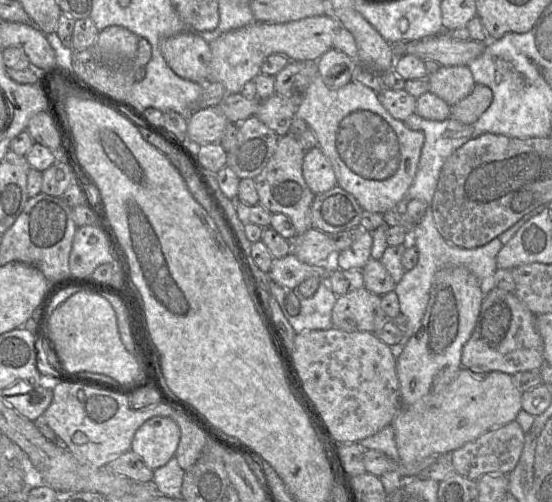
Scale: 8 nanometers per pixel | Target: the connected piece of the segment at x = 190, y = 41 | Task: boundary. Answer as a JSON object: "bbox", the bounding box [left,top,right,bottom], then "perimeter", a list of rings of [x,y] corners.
{"bbox":[160,33,211,84],"perimeter":[[[181,33],[167,37],[160,43],[160,52],[180,78],[199,84],[208,82],[211,51],[209,44],[199,35]]]}

